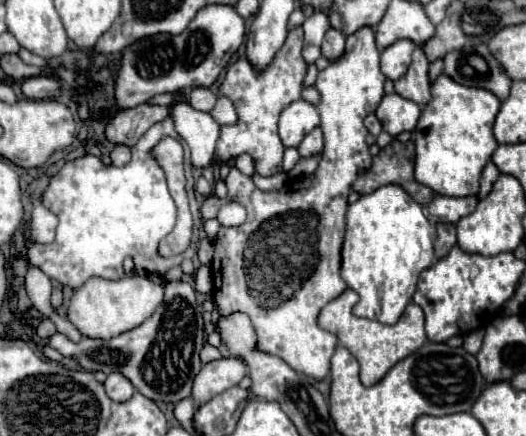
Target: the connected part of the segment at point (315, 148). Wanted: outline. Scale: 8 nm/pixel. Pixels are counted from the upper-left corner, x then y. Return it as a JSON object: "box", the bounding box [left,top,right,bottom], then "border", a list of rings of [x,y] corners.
{"box":[297,127,323,157],"border":[[[315,127],[311,133],[305,135],[305,139],[301,141],[301,145],[297,149],[299,149],[301,157],[319,155],[323,151],[323,131],[319,127]]]}

